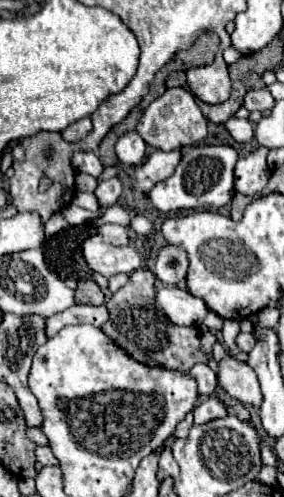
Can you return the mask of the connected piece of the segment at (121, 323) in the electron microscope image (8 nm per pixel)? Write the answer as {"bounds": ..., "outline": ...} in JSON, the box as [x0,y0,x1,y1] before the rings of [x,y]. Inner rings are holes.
{"bounds":[102,269,218,373],"outline":[[[138,269],[130,275],[130,281],[118,289],[108,301],[108,313],[110,319],[102,327],[102,331],[124,349],[134,361],[148,365],[148,367],[164,367],[180,373],[188,373],[194,363],[208,363],[212,355],[212,347],[218,341],[214,333],[208,329],[196,329],[196,327],[178,327],[158,311],[154,301],[150,299],[154,295],[154,275],[148,269]]]}

